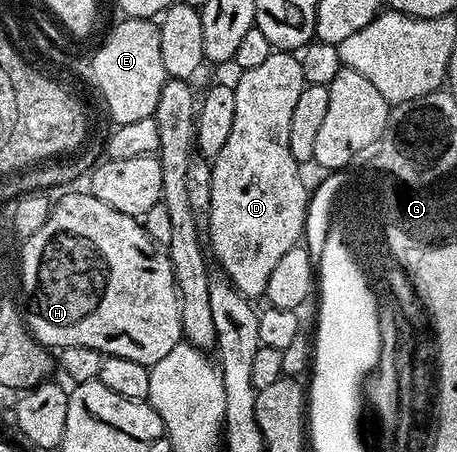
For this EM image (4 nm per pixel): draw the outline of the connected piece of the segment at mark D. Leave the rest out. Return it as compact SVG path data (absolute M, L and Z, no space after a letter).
M274 50L260 66L254 66L251 70L241 72L238 77L237 84L235 83L233 88L233 93L235 94L235 122L231 122L231 134L227 134L227 142L223 145L223 150L219 150L219 154L212 157L211 160L213 165L213 189L211 190L211 202L207 213L207 219L209 219L207 248L211 253L212 259L213 256L217 259L217 264L221 267L218 269L243 295L250 298L261 298L264 297L267 290L267 282L271 278L271 270L275 270L275 265L279 263L279 258L283 258L283 254L287 254L287 250L298 247L305 231L305 216L308 214L311 192L309 188L305 189L305 184L301 181L303 168L291 154L289 135L291 134L291 114L295 111L295 101L299 99L299 94L303 94L306 83L303 78L303 66L300 59L292 52L282 52L280 50Z

